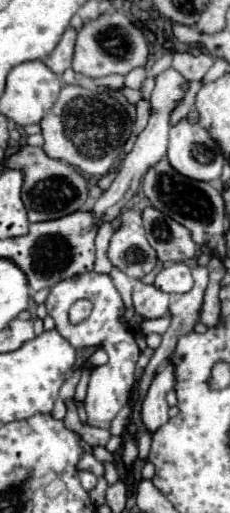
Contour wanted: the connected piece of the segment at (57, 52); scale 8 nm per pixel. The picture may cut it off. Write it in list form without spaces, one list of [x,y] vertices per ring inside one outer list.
[[[67,27],[59,45],[51,51],[51,55],[45,59],[47,67],[61,75],[65,69],[71,67],[71,59],[73,59],[73,45],[75,45],[75,37],[77,37],[77,31],[73,27]]]

